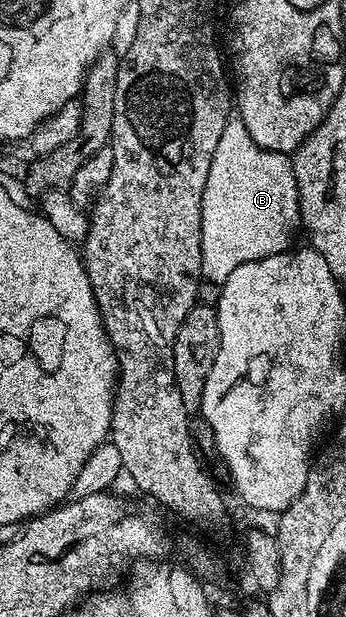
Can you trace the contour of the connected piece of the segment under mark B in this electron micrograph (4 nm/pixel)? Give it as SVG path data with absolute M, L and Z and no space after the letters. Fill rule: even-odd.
M233 114L230 115L227 126L223 126L223 134L219 137L219 146L215 146L215 154L211 158L211 171L207 174L207 186L203 186L203 198L201 199L201 275L204 279L211 282L224 284L227 278L231 278L231 270L235 270L235 266L243 266L243 262L251 262L252 260L261 260L264 256L271 254L279 254L280 252L290 251L291 245L294 243L293 235L299 232L301 228L301 199L299 198L299 190L295 182L295 170L293 169L292 159L286 153L272 152L271 150L263 150L255 142L255 138L251 138L250 131L241 121L241 117Z

